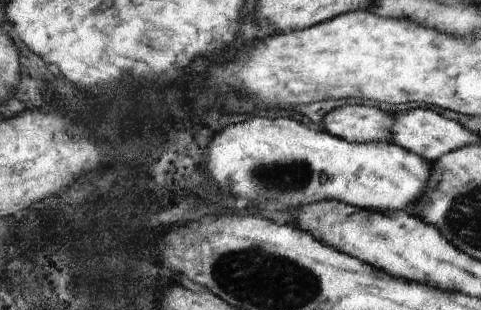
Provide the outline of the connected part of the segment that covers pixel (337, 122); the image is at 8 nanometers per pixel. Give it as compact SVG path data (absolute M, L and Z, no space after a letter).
M342 105L328 112L324 116L324 130L328 128L330 134L344 138L351 143L371 143L376 141L390 141L393 137L394 114L386 113L377 107L365 105Z

